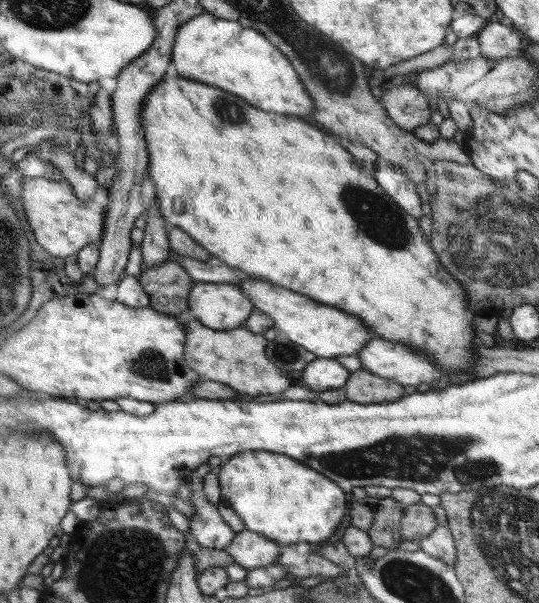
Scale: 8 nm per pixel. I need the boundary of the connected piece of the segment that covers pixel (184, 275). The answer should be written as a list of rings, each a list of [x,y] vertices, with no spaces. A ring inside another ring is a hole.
[[[165,261],[159,267],[141,271],[137,278],[149,296],[149,307],[160,314],[179,316],[189,310],[187,299],[196,281],[179,262]]]

